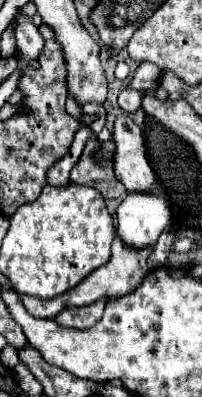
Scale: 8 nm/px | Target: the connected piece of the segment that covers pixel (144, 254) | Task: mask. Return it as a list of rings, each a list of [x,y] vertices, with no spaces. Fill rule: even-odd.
[[[116,238],[114,244],[112,244],[112,258],[110,258],[110,262],[108,262],[106,266],[100,266],[100,268],[98,268],[96,272],[92,272],[90,276],[86,276],[76,288],[72,288],[72,290],[68,290],[68,292],[64,292],[64,294],[60,294],[60,296],[56,296],[56,298],[52,298],[52,300],[38,300],[38,298],[22,296],[22,294],[18,294],[18,298],[20,298],[20,302],[24,304],[24,308],[26,308],[34,318],[54,318],[54,316],[58,316],[66,306],[88,306],[88,304],[94,304],[94,302],[100,300],[100,298],[122,298],[122,296],[134,292],[134,290],[142,284],[142,280],[144,280],[144,276],[146,276],[146,272],[148,272],[146,258],[148,258],[150,252],[152,252],[152,248],[150,248],[150,250],[134,250],[134,248],[128,250],[128,248]]]

